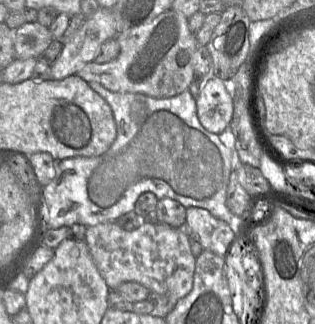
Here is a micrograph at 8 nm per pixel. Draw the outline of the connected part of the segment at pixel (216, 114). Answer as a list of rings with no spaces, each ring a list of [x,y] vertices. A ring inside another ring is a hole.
[[[212,77],[202,87],[195,101],[201,125],[211,133],[223,133],[233,115],[233,98],[229,91],[229,82]]]

